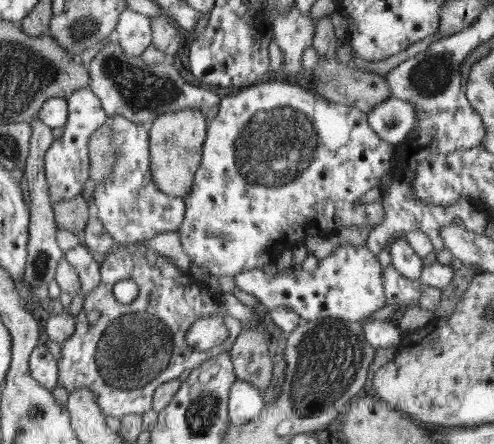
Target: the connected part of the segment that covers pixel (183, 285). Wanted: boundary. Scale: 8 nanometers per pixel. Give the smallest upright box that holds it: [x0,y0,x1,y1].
[58,245,241,418]

